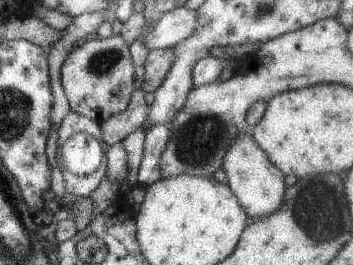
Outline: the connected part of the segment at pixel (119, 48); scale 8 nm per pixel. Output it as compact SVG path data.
M111 34L106 38L92 36L78 42L60 66L59 77L70 110L98 124L121 113L135 89L134 67L128 45L120 35Z

